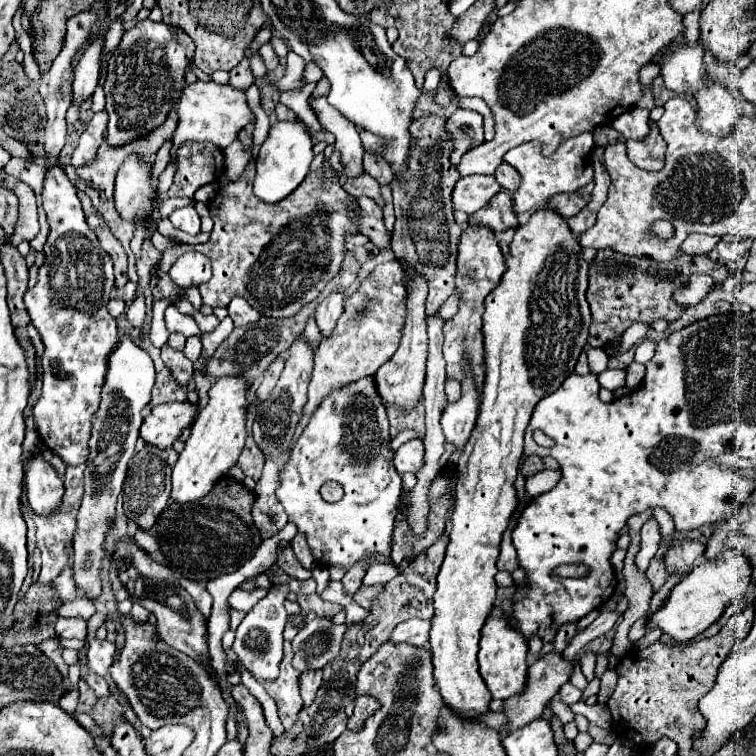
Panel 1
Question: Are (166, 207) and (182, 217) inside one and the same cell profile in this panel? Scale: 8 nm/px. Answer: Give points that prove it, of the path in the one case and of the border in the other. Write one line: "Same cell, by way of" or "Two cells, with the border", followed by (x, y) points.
Two cells, with the border (169, 218), (169, 216), (171, 216), (171, 214), (175, 210), (177, 210), (177, 208), (185, 208), (185, 206), (194, 206)

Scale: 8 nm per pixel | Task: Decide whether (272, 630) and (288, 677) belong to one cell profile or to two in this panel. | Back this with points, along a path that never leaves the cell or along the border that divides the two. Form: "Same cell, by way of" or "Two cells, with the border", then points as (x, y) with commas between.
Two cells, with the border (261, 682), (263, 680), (272, 680), (279, 676), (280, 663), (284, 656), (283, 648), (284, 643), (286, 641)

